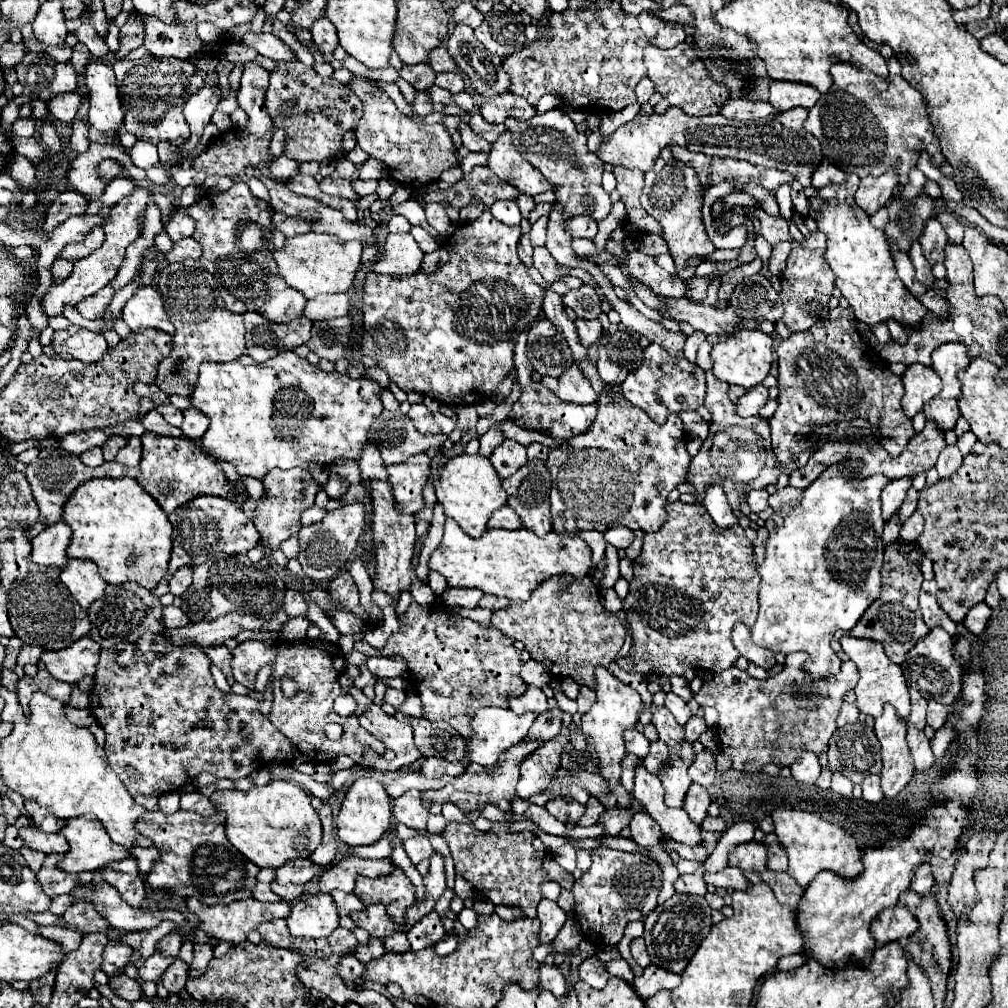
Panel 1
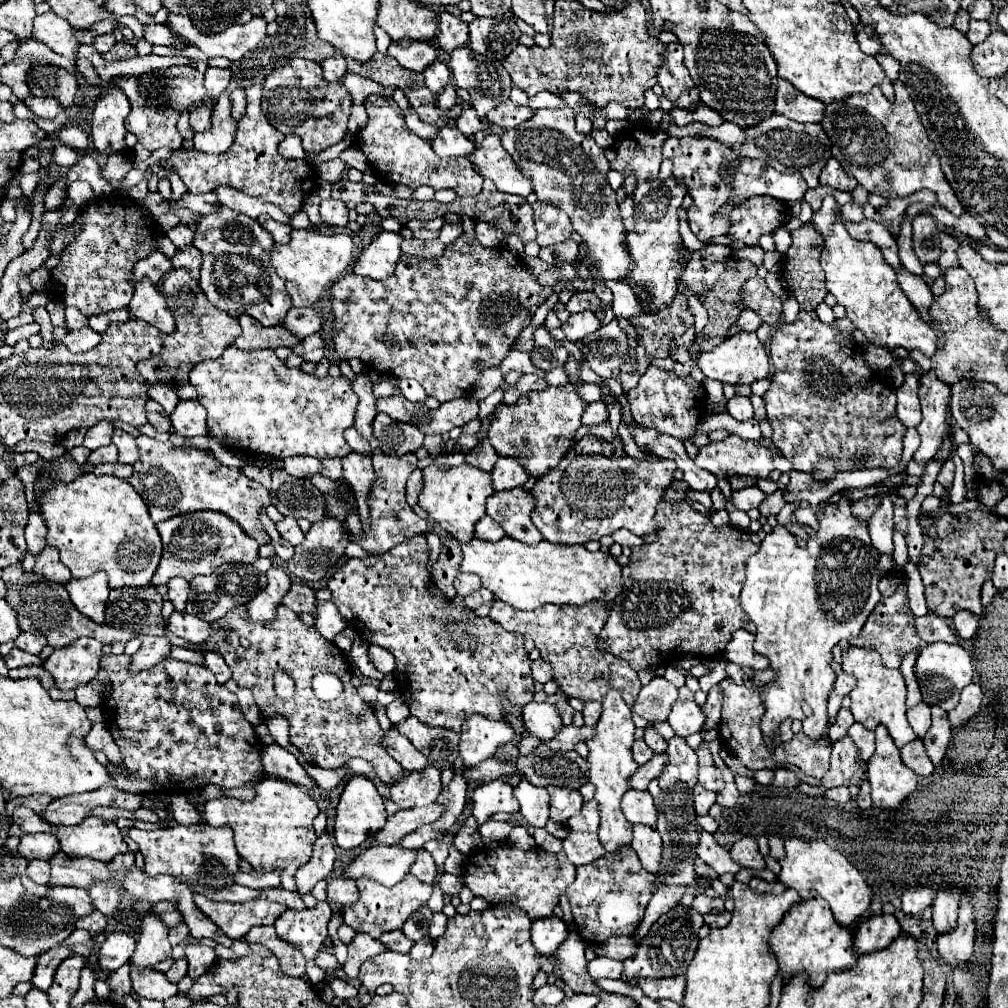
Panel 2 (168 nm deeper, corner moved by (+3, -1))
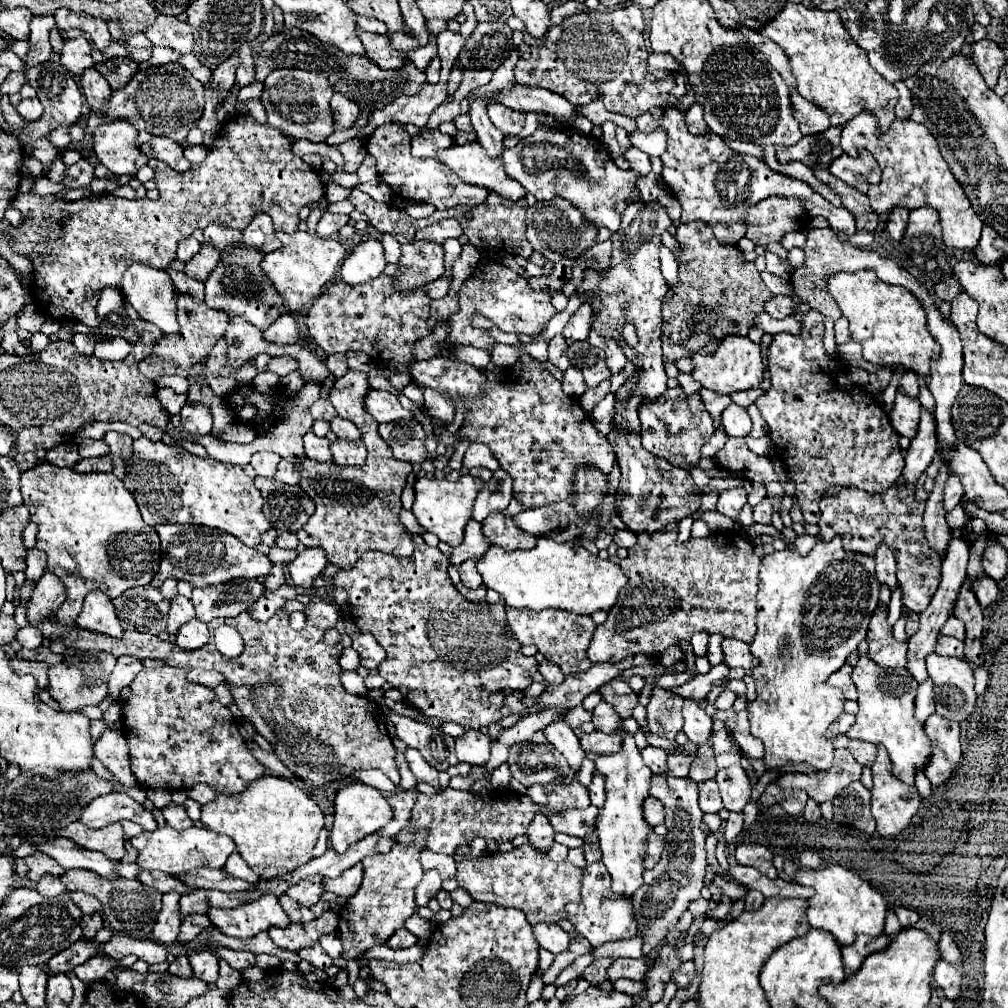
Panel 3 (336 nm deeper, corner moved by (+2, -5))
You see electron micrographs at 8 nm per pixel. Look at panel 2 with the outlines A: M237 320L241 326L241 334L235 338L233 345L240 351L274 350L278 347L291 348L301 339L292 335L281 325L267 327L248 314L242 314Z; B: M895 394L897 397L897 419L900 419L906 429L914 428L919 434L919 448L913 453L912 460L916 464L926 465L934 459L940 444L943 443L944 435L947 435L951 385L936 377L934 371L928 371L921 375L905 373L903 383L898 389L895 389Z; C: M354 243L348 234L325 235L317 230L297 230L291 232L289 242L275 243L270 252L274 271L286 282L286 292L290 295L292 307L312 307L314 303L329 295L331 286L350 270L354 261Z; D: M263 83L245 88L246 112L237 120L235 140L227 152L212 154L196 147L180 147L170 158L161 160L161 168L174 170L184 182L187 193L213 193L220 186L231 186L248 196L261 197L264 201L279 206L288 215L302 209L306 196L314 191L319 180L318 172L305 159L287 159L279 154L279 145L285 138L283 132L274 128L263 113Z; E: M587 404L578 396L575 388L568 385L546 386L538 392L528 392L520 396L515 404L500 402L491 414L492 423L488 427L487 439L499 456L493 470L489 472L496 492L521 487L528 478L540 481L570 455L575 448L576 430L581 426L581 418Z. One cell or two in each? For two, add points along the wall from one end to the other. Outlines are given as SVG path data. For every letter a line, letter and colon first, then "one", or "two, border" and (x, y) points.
A: one
B: two, border (921, 375), (917, 396), (922, 415), (919, 424), (914, 428)
C: one
D: one
E: two, border (499, 456), (515, 457), (529, 476)

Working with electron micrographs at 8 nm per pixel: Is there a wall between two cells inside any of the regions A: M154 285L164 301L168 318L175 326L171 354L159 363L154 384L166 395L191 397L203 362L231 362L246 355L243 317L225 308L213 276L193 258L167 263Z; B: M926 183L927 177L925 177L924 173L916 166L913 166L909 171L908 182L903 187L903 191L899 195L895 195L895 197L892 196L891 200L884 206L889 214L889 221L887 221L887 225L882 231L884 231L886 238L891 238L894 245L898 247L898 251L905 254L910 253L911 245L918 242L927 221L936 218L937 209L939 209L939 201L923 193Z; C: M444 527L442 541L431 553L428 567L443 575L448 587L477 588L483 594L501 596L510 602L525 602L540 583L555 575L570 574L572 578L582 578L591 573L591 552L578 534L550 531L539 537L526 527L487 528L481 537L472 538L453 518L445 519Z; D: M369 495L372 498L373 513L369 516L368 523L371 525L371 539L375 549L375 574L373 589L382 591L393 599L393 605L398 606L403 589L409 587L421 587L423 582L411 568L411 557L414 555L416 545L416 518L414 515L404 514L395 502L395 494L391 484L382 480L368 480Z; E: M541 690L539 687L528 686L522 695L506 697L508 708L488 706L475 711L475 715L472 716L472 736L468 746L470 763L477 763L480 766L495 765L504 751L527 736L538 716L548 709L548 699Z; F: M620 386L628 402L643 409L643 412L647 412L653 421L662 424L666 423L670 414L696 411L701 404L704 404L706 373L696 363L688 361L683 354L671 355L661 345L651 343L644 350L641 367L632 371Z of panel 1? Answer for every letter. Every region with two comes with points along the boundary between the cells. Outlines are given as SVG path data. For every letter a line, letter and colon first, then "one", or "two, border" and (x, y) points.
A: one
B: one
C: one
D: one
E: two, border (508, 708), (516, 713), (531, 711), (538, 715)
F: one

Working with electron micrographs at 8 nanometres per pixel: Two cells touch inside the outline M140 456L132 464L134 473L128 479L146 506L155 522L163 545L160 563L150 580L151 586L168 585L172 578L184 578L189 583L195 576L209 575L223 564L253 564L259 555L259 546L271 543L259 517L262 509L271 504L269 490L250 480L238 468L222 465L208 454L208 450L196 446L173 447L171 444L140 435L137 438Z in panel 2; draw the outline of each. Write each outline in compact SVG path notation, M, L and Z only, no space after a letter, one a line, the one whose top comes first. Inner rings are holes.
M140 435L137 446L140 456L131 465L134 473L128 482L148 506L150 518L155 523L169 520L173 516L209 510L235 520L259 546L271 543L271 538L264 530L263 520L259 517L261 510L271 504L270 492L262 484L247 478L238 468L222 465L208 454L208 450L194 445L176 448Z
M196 511L173 516L155 523L163 545L160 563L150 580L151 586L168 585L172 578L184 578L189 583L195 576L209 575L223 564L253 564L259 555L259 545L235 520L220 512Z

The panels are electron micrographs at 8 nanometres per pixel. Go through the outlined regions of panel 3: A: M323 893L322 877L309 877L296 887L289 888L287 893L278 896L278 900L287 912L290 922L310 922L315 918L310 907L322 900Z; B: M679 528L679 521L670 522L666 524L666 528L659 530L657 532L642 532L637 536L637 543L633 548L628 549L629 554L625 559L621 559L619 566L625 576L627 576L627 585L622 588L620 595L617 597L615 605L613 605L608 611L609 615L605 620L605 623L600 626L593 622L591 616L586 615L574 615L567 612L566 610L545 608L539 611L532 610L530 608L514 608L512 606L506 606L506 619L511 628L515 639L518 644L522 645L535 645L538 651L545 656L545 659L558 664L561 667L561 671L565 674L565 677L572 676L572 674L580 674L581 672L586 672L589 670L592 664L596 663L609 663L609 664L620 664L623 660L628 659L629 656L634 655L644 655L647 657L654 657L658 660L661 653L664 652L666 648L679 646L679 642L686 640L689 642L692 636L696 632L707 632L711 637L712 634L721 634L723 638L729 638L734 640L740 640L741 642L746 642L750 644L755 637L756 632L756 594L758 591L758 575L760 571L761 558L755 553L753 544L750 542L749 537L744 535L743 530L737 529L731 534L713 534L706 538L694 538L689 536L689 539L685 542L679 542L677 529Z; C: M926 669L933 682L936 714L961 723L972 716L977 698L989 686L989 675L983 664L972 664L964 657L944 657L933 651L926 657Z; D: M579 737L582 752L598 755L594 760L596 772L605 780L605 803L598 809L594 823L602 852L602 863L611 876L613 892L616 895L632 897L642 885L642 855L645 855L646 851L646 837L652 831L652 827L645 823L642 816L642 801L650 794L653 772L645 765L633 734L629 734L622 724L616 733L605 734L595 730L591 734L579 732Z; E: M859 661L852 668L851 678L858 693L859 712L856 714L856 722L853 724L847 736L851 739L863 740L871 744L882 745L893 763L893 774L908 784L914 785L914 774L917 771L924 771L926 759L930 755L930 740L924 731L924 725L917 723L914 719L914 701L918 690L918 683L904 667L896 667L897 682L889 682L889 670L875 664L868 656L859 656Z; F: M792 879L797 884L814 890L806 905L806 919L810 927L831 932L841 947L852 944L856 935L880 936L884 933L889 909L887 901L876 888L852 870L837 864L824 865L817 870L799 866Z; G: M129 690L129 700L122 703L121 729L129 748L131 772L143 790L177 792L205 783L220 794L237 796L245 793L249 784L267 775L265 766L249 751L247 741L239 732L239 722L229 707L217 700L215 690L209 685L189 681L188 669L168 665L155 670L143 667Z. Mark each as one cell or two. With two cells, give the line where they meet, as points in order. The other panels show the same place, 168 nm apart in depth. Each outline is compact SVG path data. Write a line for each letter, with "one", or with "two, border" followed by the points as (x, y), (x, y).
A: two, border (285, 893), (297, 901), (309, 907)
B: two, border (598, 625), (592, 633), (586, 648), (588, 659), (592, 663)
C: two, border (973, 664), (971, 666), (974, 679), (973, 690), (976, 698)
D: two, border (615, 733), (620, 737), (621, 741), (617, 751), (598, 755)
E: one
F: one
G: one

